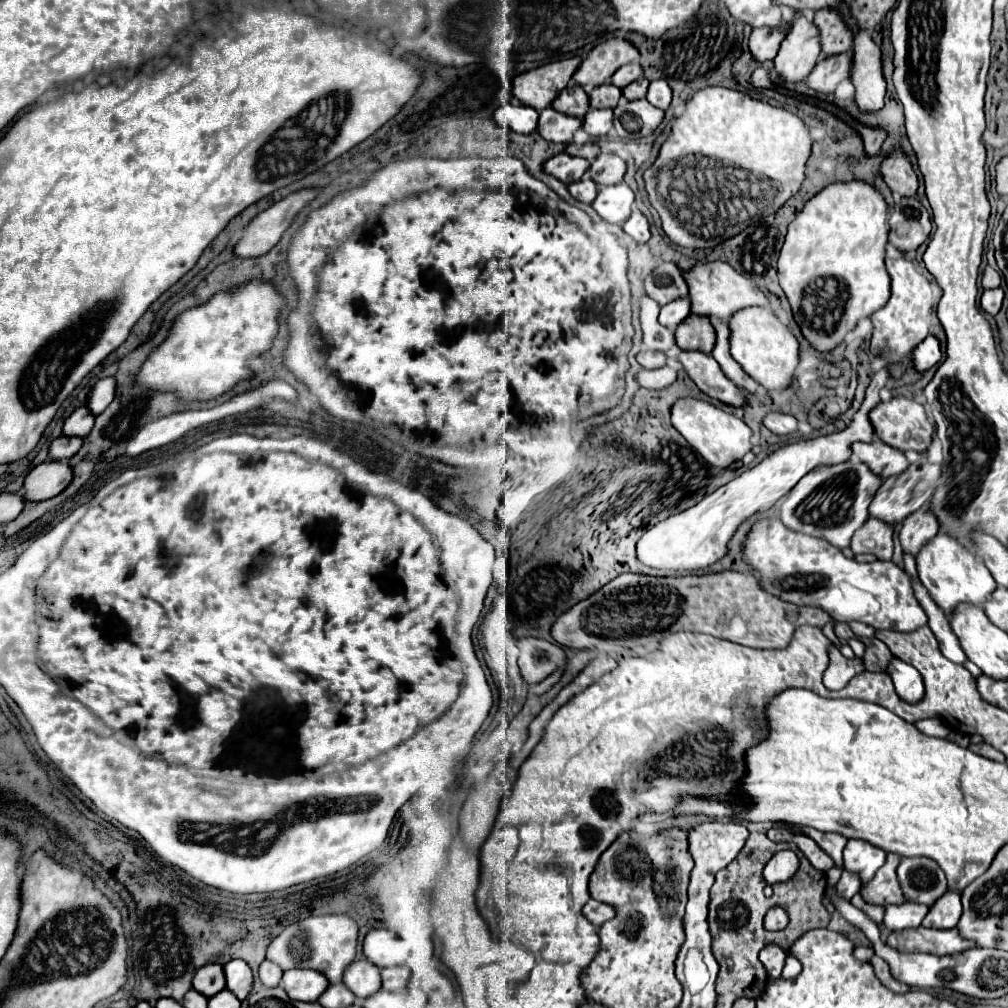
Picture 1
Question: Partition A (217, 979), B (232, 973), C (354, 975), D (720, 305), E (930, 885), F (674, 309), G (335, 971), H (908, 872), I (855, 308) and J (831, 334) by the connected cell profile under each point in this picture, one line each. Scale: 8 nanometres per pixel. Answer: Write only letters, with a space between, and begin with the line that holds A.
A
B
C
D
E H
F
G
I J

